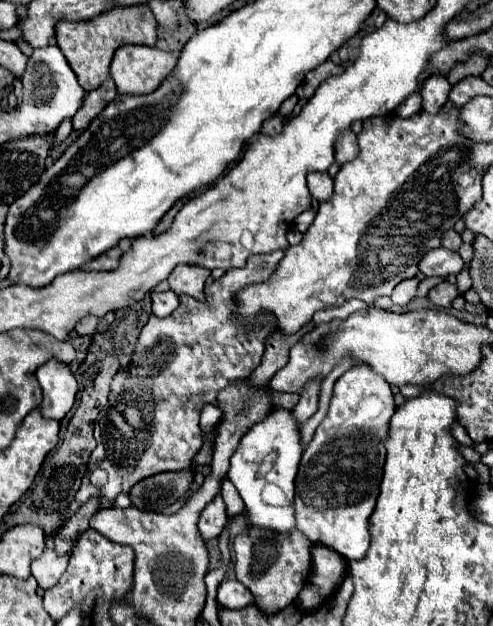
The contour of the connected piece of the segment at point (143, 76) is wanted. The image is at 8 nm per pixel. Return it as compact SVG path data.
M122 46L116 50L110 76L116 82L118 94L150 94L174 70L176 58L150 46Z

